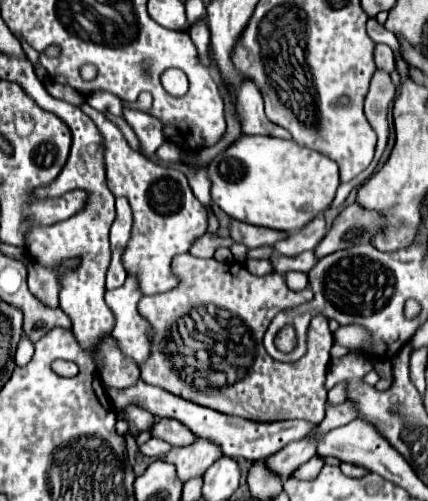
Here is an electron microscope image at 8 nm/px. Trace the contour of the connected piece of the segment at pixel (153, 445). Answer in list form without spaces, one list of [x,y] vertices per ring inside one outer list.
[[[151,437],[143,445],[139,445],[139,451],[143,455],[149,455],[149,457],[163,457],[169,449],[171,449],[171,445],[165,443],[165,441],[161,441],[161,439],[157,439],[157,437]]]

